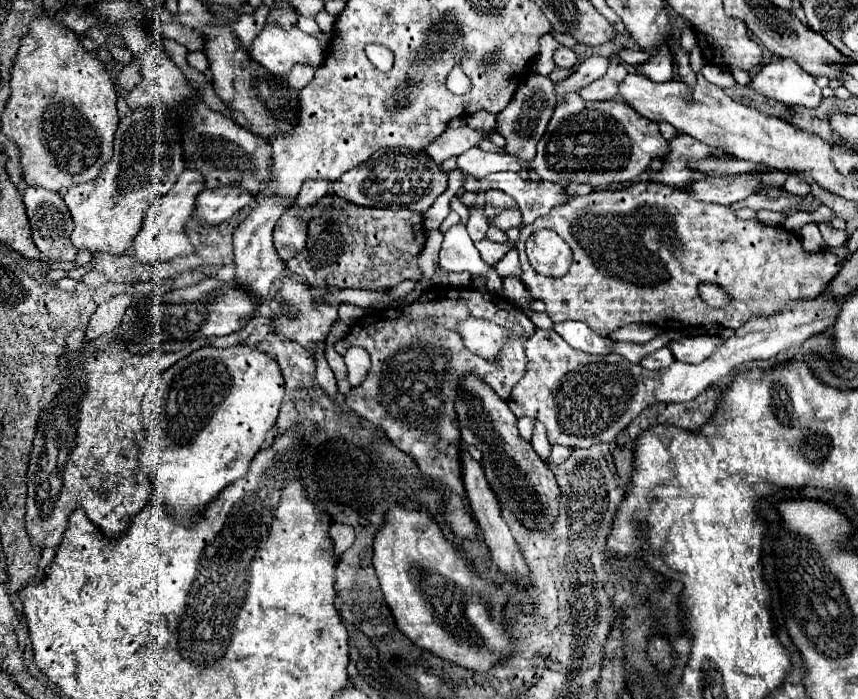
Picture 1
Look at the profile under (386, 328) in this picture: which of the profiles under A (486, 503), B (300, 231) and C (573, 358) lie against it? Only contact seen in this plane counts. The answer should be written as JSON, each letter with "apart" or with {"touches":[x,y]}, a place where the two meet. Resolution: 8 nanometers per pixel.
{"A":{"touches":[468,500]},"B":"apart","C":{"touches":[525,365]}}

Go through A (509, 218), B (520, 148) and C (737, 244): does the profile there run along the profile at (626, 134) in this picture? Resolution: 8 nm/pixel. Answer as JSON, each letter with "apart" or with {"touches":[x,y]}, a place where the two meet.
{"A":"apart","B":{"touches":[542,136]},"C":{"touches":[616,185]}}

